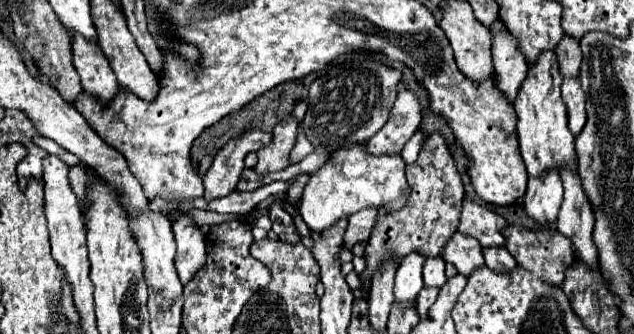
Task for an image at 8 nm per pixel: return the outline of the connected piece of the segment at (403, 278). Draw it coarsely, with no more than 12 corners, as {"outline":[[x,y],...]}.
{"outline":[[424,257],[400,263],[394,285],[398,303],[410,305],[422,291]]}

